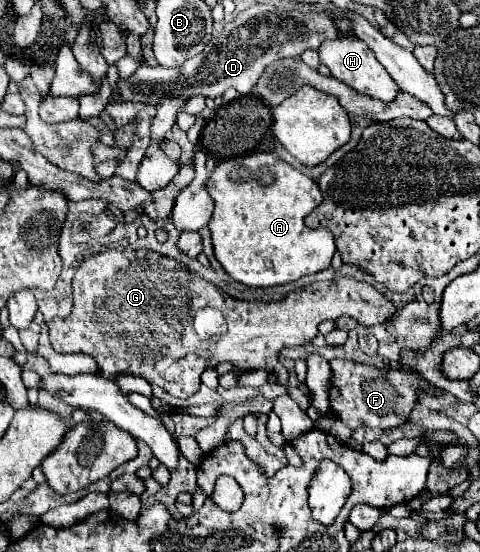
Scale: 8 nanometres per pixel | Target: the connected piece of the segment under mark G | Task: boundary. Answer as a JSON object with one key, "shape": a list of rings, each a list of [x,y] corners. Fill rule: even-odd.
{"shape":[[[105,250],[99,252],[75,270],[73,278],[73,310],[65,318],[53,318],[47,322],[51,346],[59,354],[81,352],[95,358],[101,368],[101,376],[113,380],[119,374],[133,374],[145,378],[149,384],[165,388],[175,398],[189,398],[201,386],[201,374],[205,368],[215,368],[219,362],[231,362],[239,370],[267,370],[277,376],[279,384],[287,384],[289,372],[283,372],[279,352],[285,346],[303,346],[317,336],[317,326],[323,320],[337,320],[339,316],[351,316],[361,326],[373,326],[387,322],[391,310],[389,300],[371,288],[371,284],[357,282],[355,278],[337,276],[327,282],[315,282],[287,294],[279,302],[247,302],[237,300],[219,290],[209,280],[191,272],[169,256],[161,256],[153,250]]]}

